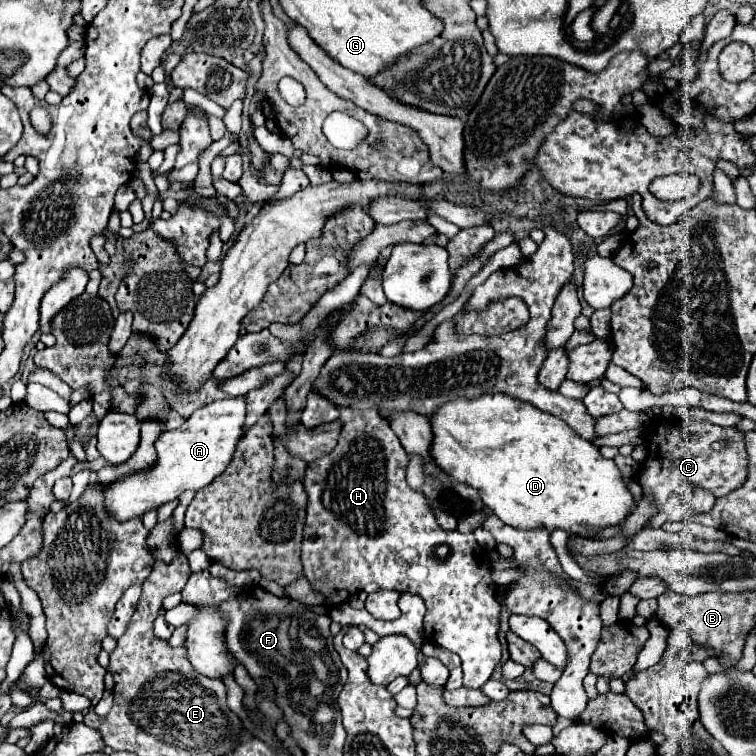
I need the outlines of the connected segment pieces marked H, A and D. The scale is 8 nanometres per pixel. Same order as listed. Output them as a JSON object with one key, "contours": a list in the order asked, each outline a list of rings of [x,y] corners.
{"contours":[[[[340,409],[340,437],[338,445],[324,457],[306,467],[304,487],[308,493],[308,517],[302,541],[302,565],[314,591],[320,591],[326,599],[326,607],[342,605],[350,595],[360,591],[368,583],[378,583],[380,589],[416,593],[426,603],[424,637],[436,645],[442,645],[462,659],[464,687],[482,687],[502,657],[498,641],[500,603],[496,601],[496,583],[492,581],[492,561],[484,547],[480,547],[472,533],[462,535],[458,531],[442,529],[422,493],[412,491],[406,485],[404,473],[408,457],[388,421],[376,411],[352,411]]],[[[234,397],[204,405],[202,409],[194,411],[182,423],[182,427],[162,431],[154,443],[158,459],[152,467],[134,471],[132,475],[116,479],[104,487],[104,511],[116,517],[116,521],[130,521],[176,499],[186,489],[192,491],[204,489],[230,463],[236,443],[244,435],[242,431],[244,415],[246,415],[244,397]]],[[[484,393],[474,399],[458,397],[438,407],[428,421],[434,433],[430,457],[436,467],[450,479],[478,489],[484,505],[504,523],[512,523],[514,527],[544,525],[548,531],[560,527],[574,535],[592,537],[596,529],[622,523],[632,511],[632,495],[626,489],[616,463],[604,459],[592,441],[576,435],[562,419],[532,407],[530,403],[504,393]]]]}

